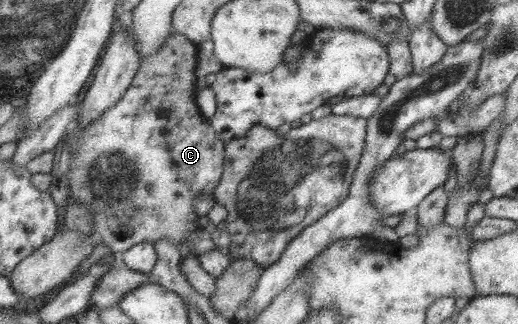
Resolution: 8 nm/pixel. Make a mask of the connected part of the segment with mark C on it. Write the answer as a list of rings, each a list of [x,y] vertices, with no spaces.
[[[172,29],[165,43],[158,51],[150,53],[145,59],[141,59],[131,84],[129,84],[129,87],[125,90],[121,99],[118,99],[113,107],[104,111],[102,116],[93,123],[88,123],[88,125],[79,128],[74,126],[74,129],[68,131],[61,139],[61,143],[58,146],[61,152],[61,166],[66,172],[65,177],[67,178],[68,187],[72,193],[71,195],[76,202],[85,206],[94,215],[94,234],[96,240],[103,242],[110,254],[117,251],[124,252],[135,244],[143,242],[153,243],[159,238],[169,238],[179,246],[179,251],[182,256],[197,257],[195,253],[190,251],[190,247],[188,247],[188,243],[186,243],[188,233],[191,230],[198,229],[195,227],[193,221],[199,217],[194,214],[192,203],[199,196],[207,194],[213,195],[212,189],[217,185],[223,171],[222,157],[224,156],[225,143],[217,139],[215,132],[211,129],[210,123],[207,122],[207,119],[203,118],[195,103],[196,96],[194,87],[196,65],[196,44],[191,43],[184,34]]]

